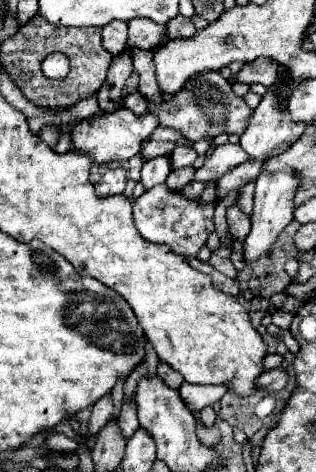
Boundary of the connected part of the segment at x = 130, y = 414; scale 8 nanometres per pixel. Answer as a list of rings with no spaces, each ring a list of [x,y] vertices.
[[[123,404],[123,410],[121,410],[121,416],[119,416],[119,422],[117,422],[117,424],[119,424],[119,428],[121,428],[121,434],[129,440],[129,438],[135,434],[135,428],[139,428],[135,406]]]

